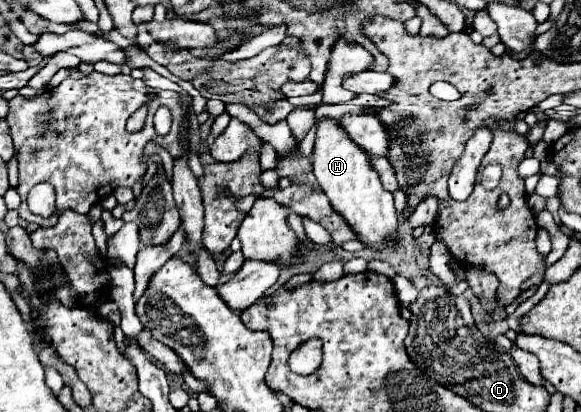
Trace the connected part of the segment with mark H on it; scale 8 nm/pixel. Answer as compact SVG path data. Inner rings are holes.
M322 120L316 124L318 136L312 152L314 176L328 196L336 214L340 214L346 224L354 230L358 240L370 250L384 250L386 246L398 240L398 216L394 210L392 194L382 188L376 170L370 166L370 158L364 150L360 150L340 128L336 120Z

